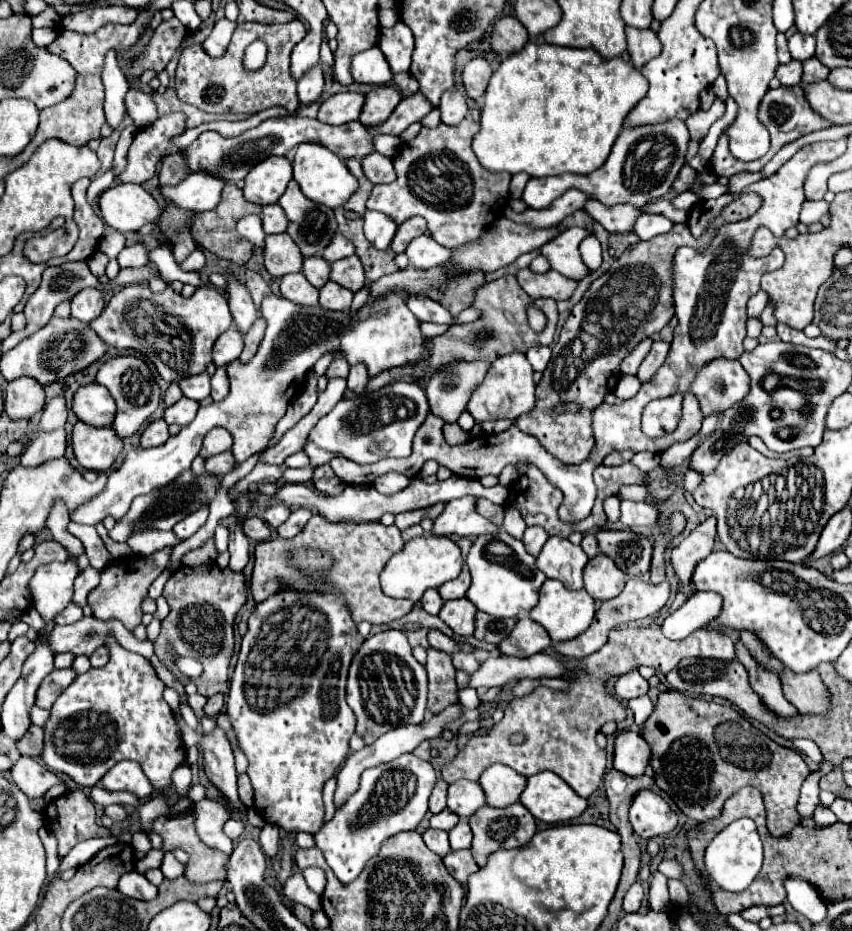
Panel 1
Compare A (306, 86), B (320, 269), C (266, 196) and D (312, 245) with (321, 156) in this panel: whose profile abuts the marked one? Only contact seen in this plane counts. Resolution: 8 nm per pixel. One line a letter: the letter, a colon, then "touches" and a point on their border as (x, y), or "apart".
A: apart
B: apart
C: touches (292, 169)
D: touches (310, 198)

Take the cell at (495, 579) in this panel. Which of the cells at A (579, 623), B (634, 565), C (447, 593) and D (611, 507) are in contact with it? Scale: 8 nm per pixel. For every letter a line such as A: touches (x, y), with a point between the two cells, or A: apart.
A: touches (538, 596)
B: apart
C: touches (470, 578)
D: apart

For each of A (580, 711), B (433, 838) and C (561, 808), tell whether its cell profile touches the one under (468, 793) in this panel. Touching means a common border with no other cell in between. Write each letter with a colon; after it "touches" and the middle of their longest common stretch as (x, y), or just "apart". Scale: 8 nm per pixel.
A: touches (464, 779)
B: apart
C: apart

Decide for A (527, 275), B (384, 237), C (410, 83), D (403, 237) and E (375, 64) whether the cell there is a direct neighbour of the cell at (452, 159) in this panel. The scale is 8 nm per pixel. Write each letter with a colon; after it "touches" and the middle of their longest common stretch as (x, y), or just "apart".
A: apart
B: touches (385, 214)
C: apart
D: touches (414, 216)
E: apart

